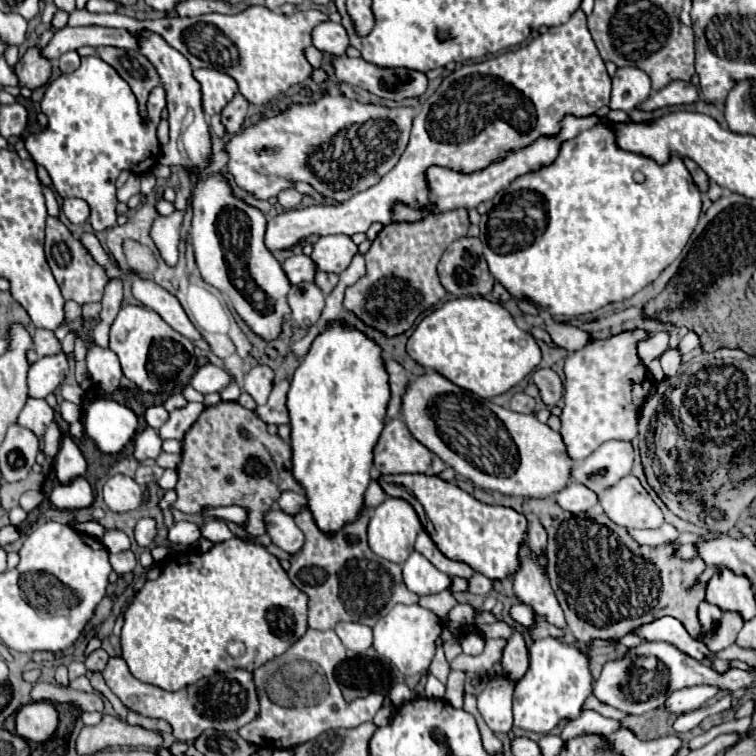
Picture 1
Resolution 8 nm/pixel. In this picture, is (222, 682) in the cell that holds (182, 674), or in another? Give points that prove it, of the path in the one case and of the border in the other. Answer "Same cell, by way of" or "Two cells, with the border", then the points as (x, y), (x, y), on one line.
Two cells, with the border (158, 687), (165, 691), (175, 692), (193, 685), (193, 683), (197, 683), (201, 679), (212, 677), (218, 672), (227, 672), (240, 668), (247, 670)

